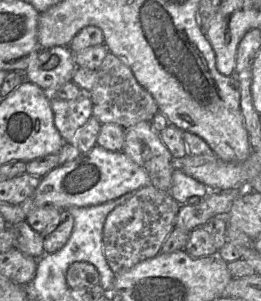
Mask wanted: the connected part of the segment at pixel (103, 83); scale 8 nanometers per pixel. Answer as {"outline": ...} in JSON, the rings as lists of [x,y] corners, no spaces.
{"outline":[[[111,52],[107,53],[96,72],[97,81],[89,96],[92,116],[101,124],[113,123],[127,129],[142,121],[151,122],[159,112],[152,95],[138,83],[129,66],[121,58]]]}

